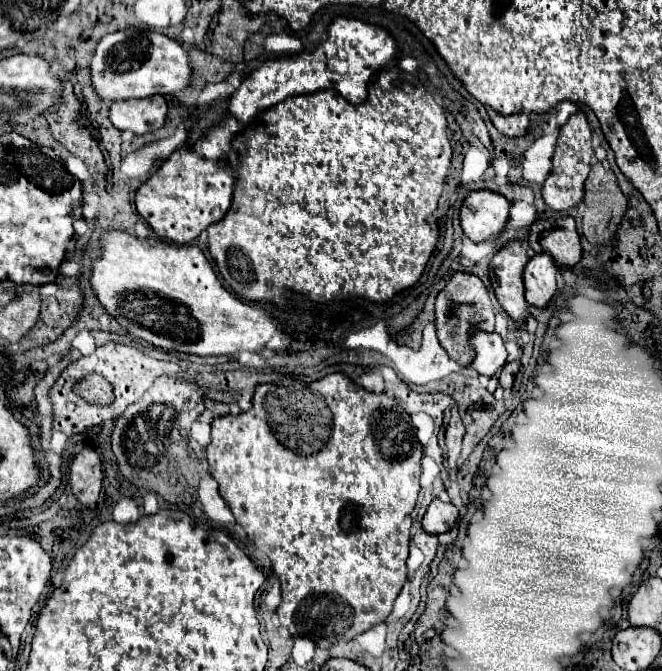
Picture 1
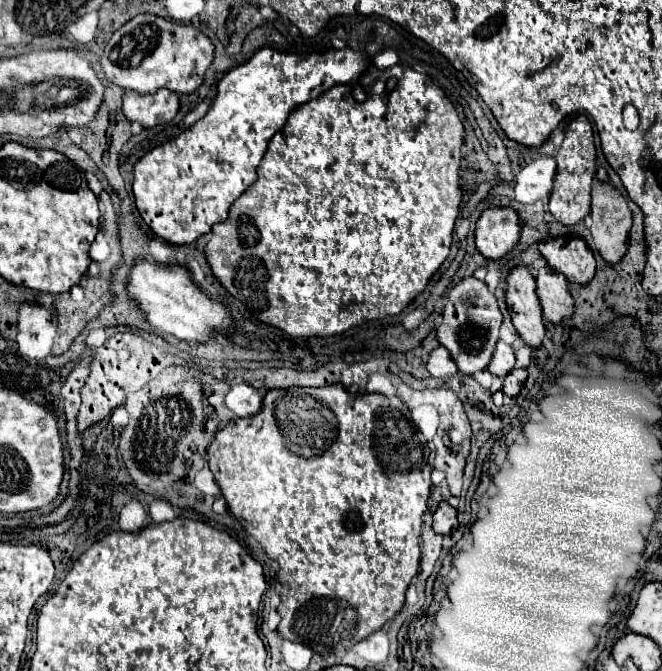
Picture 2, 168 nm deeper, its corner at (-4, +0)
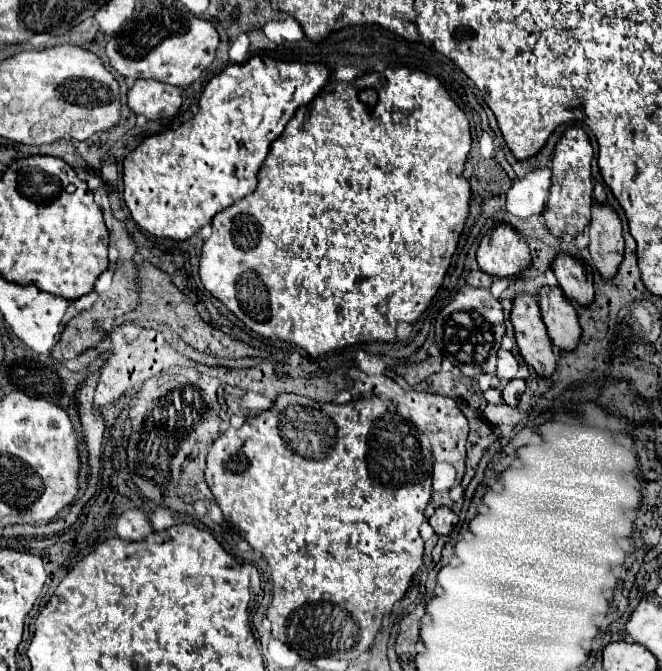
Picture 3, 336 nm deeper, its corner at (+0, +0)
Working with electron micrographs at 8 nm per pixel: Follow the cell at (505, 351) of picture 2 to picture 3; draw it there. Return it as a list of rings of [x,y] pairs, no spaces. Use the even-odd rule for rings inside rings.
[[[499,350],[497,378],[501,378],[501,380],[509,382],[509,380],[513,380],[513,378],[515,378],[517,370],[519,370],[519,362],[517,362],[517,358],[515,358],[511,352],[507,352],[507,350]]]

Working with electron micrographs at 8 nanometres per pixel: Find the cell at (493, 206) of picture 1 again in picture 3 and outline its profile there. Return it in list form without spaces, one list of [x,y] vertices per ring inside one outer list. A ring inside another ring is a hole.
[[[501,224],[479,244],[477,262],[481,272],[489,276],[519,276],[521,270],[529,268],[531,252],[517,230]]]

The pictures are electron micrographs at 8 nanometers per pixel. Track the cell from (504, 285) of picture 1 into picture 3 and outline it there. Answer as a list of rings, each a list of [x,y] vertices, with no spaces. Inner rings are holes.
[[[517,296],[517,300],[513,302],[511,322],[515,326],[519,352],[527,366],[531,366],[541,378],[553,376],[557,360],[553,356],[553,344],[541,320],[535,296]]]

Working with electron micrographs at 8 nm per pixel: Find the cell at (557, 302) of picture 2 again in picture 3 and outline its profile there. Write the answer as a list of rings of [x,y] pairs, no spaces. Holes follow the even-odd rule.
[[[543,288],[539,292],[539,306],[551,342],[563,352],[573,352],[581,338],[575,306],[563,296],[559,288]]]

